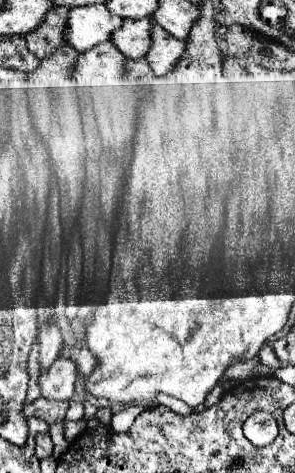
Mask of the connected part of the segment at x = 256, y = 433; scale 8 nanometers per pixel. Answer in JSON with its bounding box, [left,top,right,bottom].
[243,411,279,447]

